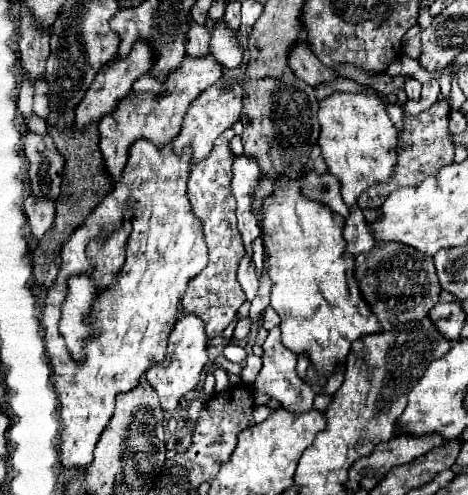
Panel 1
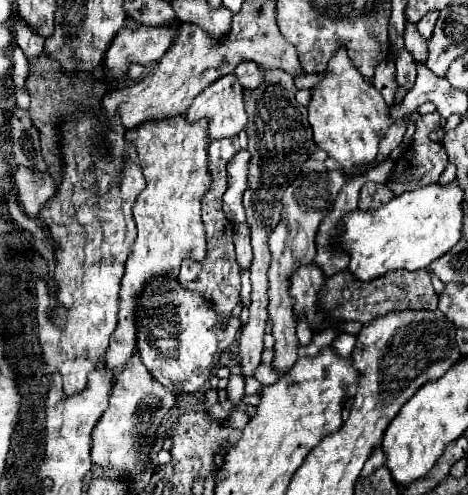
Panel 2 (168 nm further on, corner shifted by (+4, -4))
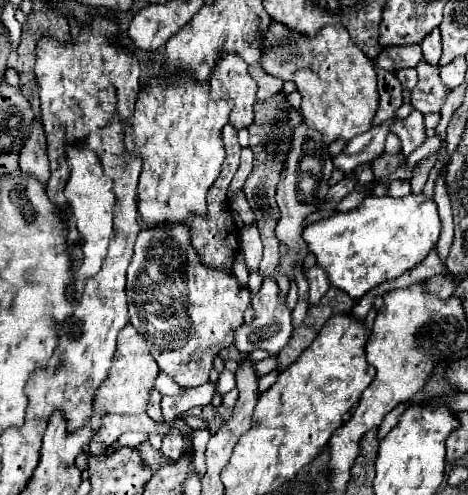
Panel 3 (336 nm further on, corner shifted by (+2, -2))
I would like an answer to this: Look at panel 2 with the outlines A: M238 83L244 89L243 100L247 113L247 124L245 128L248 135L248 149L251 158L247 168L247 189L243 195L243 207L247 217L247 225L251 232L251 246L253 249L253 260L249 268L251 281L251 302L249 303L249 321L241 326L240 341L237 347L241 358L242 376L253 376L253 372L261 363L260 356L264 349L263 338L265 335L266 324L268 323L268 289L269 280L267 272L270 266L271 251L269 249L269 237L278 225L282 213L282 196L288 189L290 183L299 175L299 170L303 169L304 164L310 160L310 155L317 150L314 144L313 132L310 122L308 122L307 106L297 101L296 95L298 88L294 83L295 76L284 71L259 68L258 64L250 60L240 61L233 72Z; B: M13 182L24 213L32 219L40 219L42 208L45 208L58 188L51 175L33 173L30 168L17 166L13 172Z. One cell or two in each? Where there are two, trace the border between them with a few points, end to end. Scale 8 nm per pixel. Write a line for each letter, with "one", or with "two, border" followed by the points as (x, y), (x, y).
A: two, border (261, 68), (261, 82), (254, 88), (244, 89)
B: one

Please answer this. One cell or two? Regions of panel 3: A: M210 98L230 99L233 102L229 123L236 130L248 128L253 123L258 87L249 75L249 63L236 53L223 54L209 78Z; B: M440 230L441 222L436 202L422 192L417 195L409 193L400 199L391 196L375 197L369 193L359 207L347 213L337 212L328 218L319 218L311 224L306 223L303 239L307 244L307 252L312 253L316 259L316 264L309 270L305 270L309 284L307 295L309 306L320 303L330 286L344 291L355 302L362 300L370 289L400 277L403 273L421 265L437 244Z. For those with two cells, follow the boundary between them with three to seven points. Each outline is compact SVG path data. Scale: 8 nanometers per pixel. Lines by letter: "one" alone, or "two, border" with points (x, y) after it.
A: one
B: two, border (315, 265), (325, 273), (330, 285)

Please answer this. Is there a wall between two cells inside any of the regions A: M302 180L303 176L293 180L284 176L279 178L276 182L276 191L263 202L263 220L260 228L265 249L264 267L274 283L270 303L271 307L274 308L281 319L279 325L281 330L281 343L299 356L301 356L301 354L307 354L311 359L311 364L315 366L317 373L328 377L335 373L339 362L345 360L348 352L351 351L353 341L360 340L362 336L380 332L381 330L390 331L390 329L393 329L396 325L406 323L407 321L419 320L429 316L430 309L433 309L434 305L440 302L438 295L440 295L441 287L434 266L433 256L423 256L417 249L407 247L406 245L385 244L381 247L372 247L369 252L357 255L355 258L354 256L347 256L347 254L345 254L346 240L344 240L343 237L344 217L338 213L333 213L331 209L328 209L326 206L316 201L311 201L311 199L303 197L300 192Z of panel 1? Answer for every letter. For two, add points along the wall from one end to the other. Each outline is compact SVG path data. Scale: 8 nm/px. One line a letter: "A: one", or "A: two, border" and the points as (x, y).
A: two, border (355, 258), (351, 271), (357, 282), (358, 291), (381, 329)

